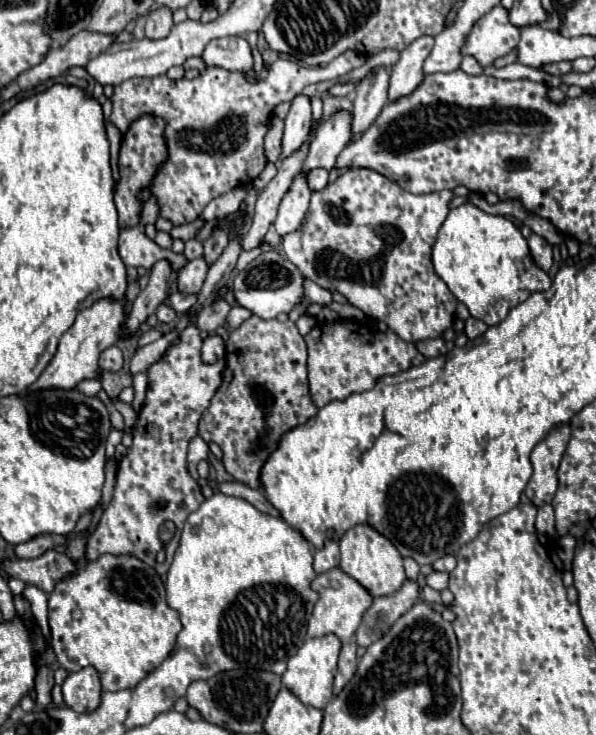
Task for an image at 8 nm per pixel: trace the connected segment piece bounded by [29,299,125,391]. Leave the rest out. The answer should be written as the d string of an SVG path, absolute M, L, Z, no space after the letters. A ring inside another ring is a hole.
M101 299L93 303L89 309L77 313L73 327L61 337L57 353L53 355L51 363L45 367L41 377L29 387L29 391L39 389L77 389L77 385L85 379L99 377L99 355L117 343L121 335L121 325L125 319L125 303L113 299Z

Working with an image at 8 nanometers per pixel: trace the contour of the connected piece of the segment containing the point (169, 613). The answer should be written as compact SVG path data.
M101 555L97 561L79 569L77 575L57 583L55 591L49 593L49 627L51 647L61 667L73 673L85 665L93 665L101 673L101 685L105 691L135 687L149 669L161 665L161 661L169 657L177 635L183 629L177 611L169 609L165 601L165 587L155 569L135 557L113 555Z

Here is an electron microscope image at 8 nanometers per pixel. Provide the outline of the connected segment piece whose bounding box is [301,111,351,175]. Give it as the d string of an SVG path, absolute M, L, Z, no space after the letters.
M339 111L329 121L321 123L321 127L317 129L317 135L309 143L309 153L301 169L303 175L307 175L311 169L331 171L335 167L337 155L345 149L351 137L349 121L351 121L351 115L345 111Z

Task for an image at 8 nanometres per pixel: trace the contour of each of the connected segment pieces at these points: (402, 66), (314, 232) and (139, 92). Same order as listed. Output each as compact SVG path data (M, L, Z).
M419 37L401 51L401 59L391 67L389 79L389 101L411 95L425 79L423 61L433 49L433 37Z
M349 169L337 181L329 183L321 193L311 195L311 207L303 225L283 237L281 249L305 277L315 281L319 287L329 287L341 293L365 315L385 321L387 327L393 329L403 341L417 343L435 339L453 325L457 307L457 299L435 273L431 263L431 249L435 245L439 227L449 213L447 203L451 197L451 191L413 195L373 169Z
M347 51L347 53L343 53L341 57L337 57L337 59L333 59L327 67L315 67L315 69L311 69L311 67L301 67L301 65L297 65L297 63L293 63L293 61L287 61L287 59L279 59L279 61L275 61L273 63L273 67L271 67L271 71L269 71L269 75L267 75L267 79L263 79L263 81L257 81L257 83L249 83L247 79L245 79L245 75L243 73L231 73L231 71L225 71L225 69L217 69L217 67L207 67L197 79L177 79L177 81L173 81L173 79L169 79L167 75L159 75L159 77L151 77L151 79L147 79L147 77L139 77L139 79L129 79L129 81L123 81L121 85L115 85L115 89L113 89L113 95L111 95L111 103L113 103L113 113L111 113L111 123L121 131L121 135L125 135L127 131L129 131L129 127L131 127L131 123L135 123L139 117L145 117L145 115L155 115L155 117L159 117L159 119L163 119L165 121L165 129L163 129L163 139L165 139L165 145L167 145L167 159L157 167L157 173L155 173L155 177L153 177L153 181L151 181L151 185L149 185L149 189L151 189L151 193L155 195L155 199L157 199L157 205L159 205L159 217L163 217L163 219L167 219L167 221L171 221L173 225L185 225L185 223L191 223L191 221L195 221L199 215L201 215L201 211L205 209L205 205L209 203L209 201L213 201L213 199L217 199L217 197L221 197L221 195L225 195L227 191L231 191L231 189L235 189L235 187L239 187L239 185L245 185L251 177L249 177L249 171L247 171L247 165L255 165L255 169L259 169L259 173L261 173L261 169L265 167L265 163L267 163L267 159L265 159L265 153L263 153L263 137L265 137L265 133L267 133L267 125L269 125L269 119L271 119L271 113L273 113L273 109L275 109L275 105L279 105L281 101L291 101L295 95L299 95L301 93L301 89L303 87L307 87L307 85L311 85L311 83L321 83L321 81L333 81L333 79L337 79L337 77L341 77L341 75L347 75L349 71L353 71L353 69L357 69L357 67L361 67L365 63L365 59L363 59L363 55L359 55L359 53L353 53L353 51Z

